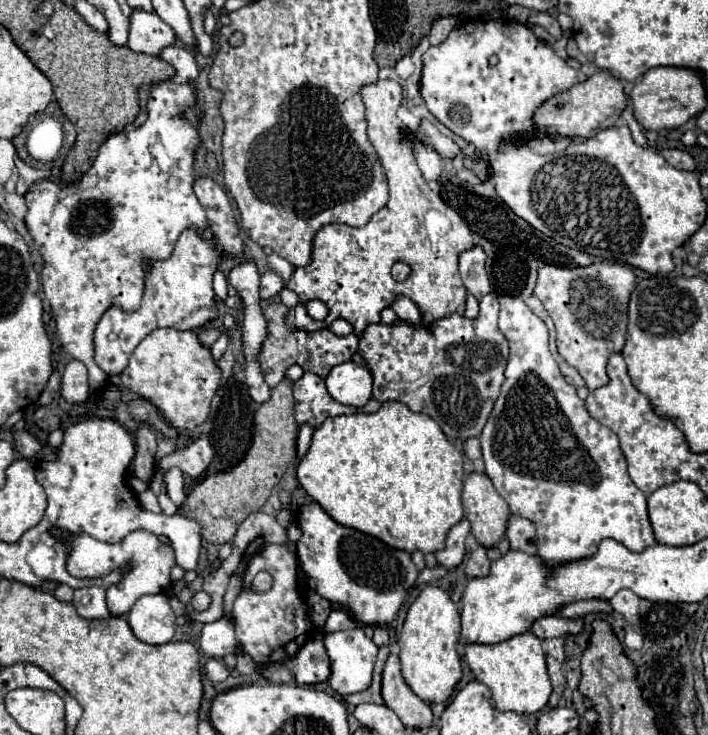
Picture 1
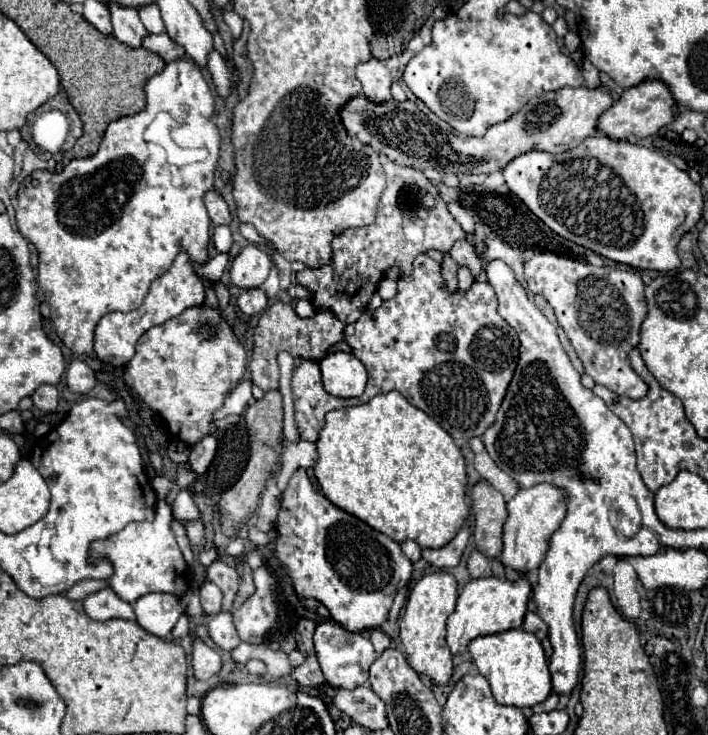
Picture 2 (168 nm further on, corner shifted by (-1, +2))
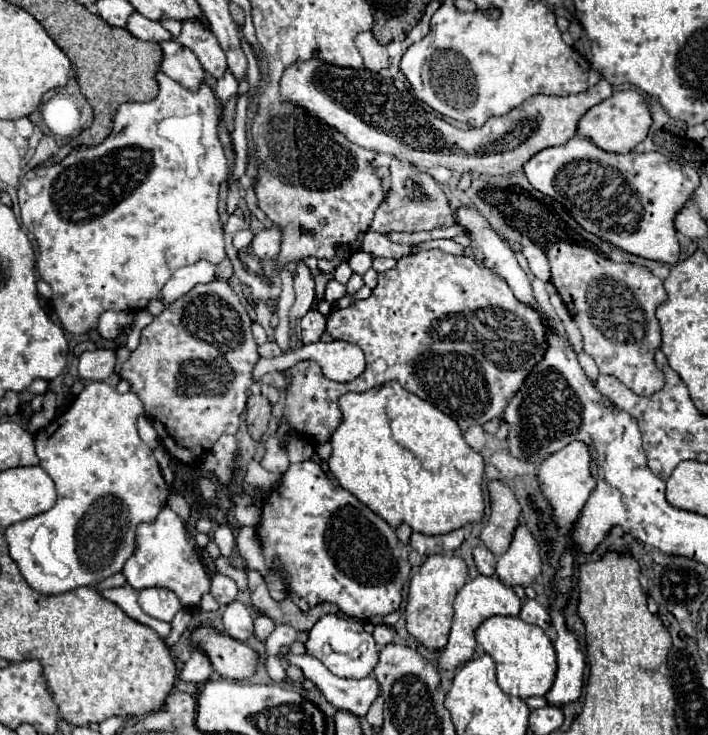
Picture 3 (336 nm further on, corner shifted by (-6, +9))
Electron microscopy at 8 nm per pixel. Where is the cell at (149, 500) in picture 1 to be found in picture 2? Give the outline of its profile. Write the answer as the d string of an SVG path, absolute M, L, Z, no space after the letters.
M159 501L155 507L155 521L151 523L129 523L121 533L109 539L96 540L90 545L91 561L102 557L111 559L115 573L109 579L109 587L129 603L135 603L141 595L147 593L171 593L175 597L185 597L189 583L187 583L187 563L179 551L171 529L171 507L165 501Z

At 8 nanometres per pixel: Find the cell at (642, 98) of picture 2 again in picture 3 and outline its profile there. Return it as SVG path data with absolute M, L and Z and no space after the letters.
M622 90L612 94L598 106L590 108L582 116L582 122L578 124L578 134L588 136L602 150L626 152L626 150L634 150L646 138L650 126L652 126L652 114L646 96L640 94L638 90Z

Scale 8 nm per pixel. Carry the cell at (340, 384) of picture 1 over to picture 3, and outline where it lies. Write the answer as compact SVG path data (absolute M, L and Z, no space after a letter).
M332 340L332 342L306 344L300 350L280 354L274 360L258 360L252 372L252 380L260 382L264 374L274 370L286 370L300 360L318 362L322 374L334 382L352 382L358 376L362 376L362 372L366 370L364 352L358 346L342 340Z

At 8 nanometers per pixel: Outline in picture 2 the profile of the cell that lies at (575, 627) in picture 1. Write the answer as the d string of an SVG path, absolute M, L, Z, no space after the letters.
M527 611L525 619L523 619L523 629L537 635L539 639L545 639L545 635L547 635L547 625L539 619L537 613L531 613L531 611Z

